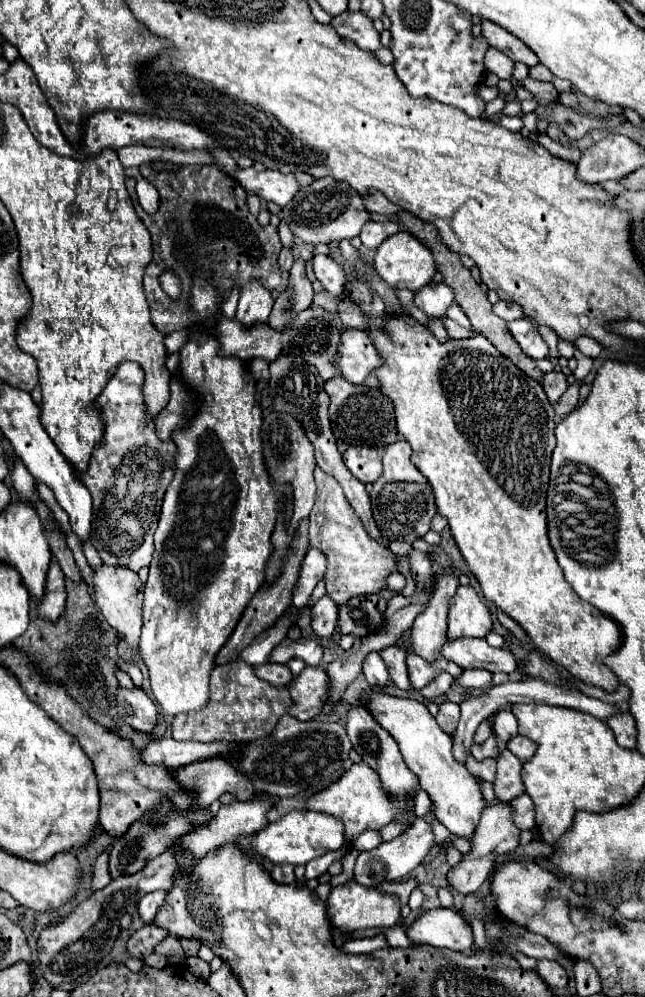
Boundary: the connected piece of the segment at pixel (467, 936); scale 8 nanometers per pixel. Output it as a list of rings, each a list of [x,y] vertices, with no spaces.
[[[437,908],[423,912],[409,928],[409,938],[415,944],[469,952],[473,948],[473,930],[457,910]]]

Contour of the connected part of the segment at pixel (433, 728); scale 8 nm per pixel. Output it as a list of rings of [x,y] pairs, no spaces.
[[[365,692],[363,704],[371,710],[375,720],[395,738],[399,750],[413,774],[419,778],[419,788],[425,790],[433,802],[435,818],[453,834],[465,840],[473,838],[477,830],[485,798],[481,794],[481,778],[473,776],[463,762],[453,756],[451,736],[447,736],[429,714],[423,702],[413,698],[395,698],[383,692]]]

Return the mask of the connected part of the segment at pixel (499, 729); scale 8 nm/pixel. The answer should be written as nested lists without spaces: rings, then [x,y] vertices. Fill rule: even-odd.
[[[501,710],[493,716],[493,734],[503,742],[517,734],[517,720],[511,710]]]

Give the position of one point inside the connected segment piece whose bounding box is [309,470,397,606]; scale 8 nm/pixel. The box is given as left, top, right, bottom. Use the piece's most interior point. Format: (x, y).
(358, 565)

